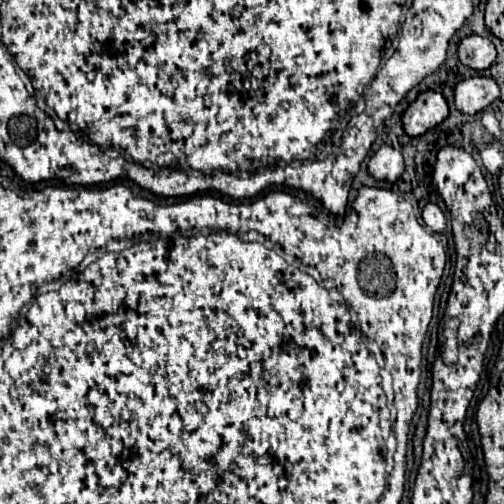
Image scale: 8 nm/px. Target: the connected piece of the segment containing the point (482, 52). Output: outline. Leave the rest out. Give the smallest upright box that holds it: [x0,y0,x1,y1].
[459,34,495,70]

